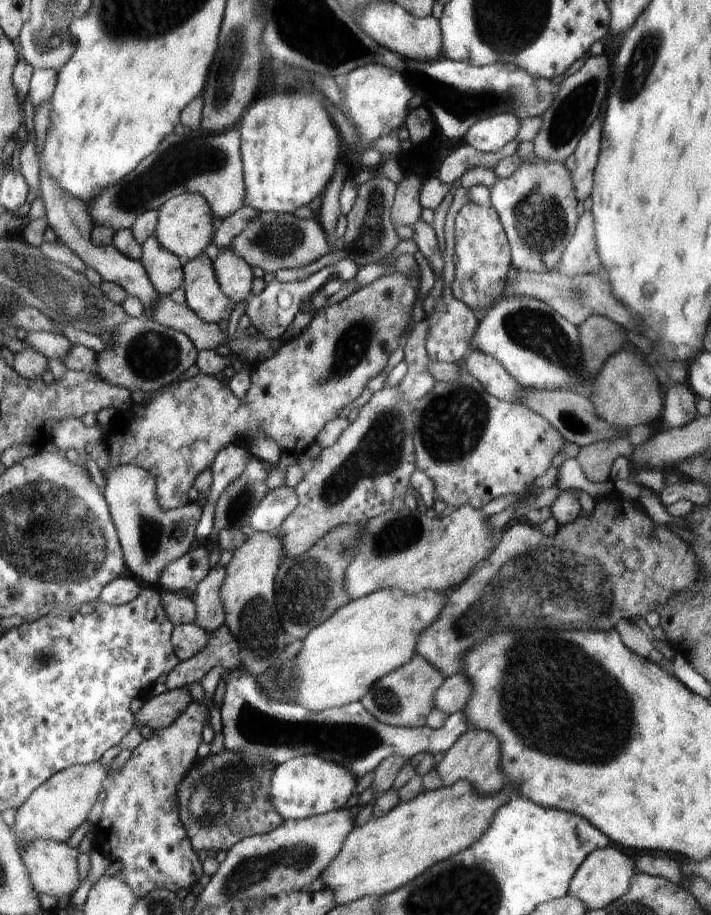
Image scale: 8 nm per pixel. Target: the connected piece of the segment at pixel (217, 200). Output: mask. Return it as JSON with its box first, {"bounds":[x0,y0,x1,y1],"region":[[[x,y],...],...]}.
{"bounds":[90,128,246,232],"region":[[[238,128],[204,138],[202,136],[186,138],[186,136],[176,136],[172,132],[166,138],[166,142],[162,142],[162,146],[158,145],[157,148],[158,150],[149,154],[132,172],[122,177],[116,184],[110,185],[96,200],[90,202],[90,216],[96,225],[111,228],[114,232],[130,229],[140,213],[152,209],[158,211],[169,198],[182,193],[203,195],[212,207],[213,213],[222,220],[246,205],[244,163],[241,162],[241,134]]]}

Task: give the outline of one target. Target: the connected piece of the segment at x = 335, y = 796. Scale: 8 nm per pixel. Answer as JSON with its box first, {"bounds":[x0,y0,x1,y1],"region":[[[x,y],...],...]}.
{"bounds":[270,754,357,819],"region":[[[313,754],[277,765],[270,794],[274,808],[283,819],[307,819],[322,812],[329,813],[342,808],[352,796],[357,780],[357,776],[350,769]]]}

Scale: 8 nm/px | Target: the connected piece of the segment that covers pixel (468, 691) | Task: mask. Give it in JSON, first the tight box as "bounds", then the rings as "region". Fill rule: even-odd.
{"bounds":[435,673,473,715],"region":[[[464,673],[453,674],[437,690],[435,708],[447,715],[464,711],[472,695],[473,686],[469,678]]]}

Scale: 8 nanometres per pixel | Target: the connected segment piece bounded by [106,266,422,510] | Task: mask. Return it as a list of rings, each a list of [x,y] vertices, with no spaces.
[[[419,266],[412,273],[395,271],[382,276],[369,285],[360,287],[341,302],[319,309],[298,337],[289,341],[282,341],[274,356],[264,361],[258,361],[251,366],[250,388],[244,399],[239,399],[230,390],[228,379],[222,381],[222,378],[216,378],[212,375],[204,376],[204,373],[198,373],[193,378],[182,380],[178,386],[162,388],[155,398],[147,402],[132,402],[126,410],[117,409],[116,416],[108,424],[109,431],[106,436],[106,446],[111,463],[142,466],[143,469],[151,470],[157,477],[158,502],[161,503],[163,508],[178,510],[181,506],[190,506],[192,502],[190,494],[194,494],[194,486],[198,486],[198,478],[202,478],[202,474],[206,474],[206,470],[214,470],[214,462],[218,462],[218,454],[222,454],[222,450],[226,450],[226,446],[242,444],[249,450],[249,444],[254,440],[254,435],[260,429],[274,438],[284,452],[289,452],[295,456],[306,454],[306,450],[310,450],[310,446],[314,446],[314,443],[318,442],[318,438],[322,438],[322,430],[326,430],[326,426],[330,426],[330,422],[334,422],[335,418],[342,418],[342,414],[346,414],[346,406],[350,406],[350,402],[358,402],[358,398],[362,398],[362,394],[366,394],[366,386],[370,386],[370,382],[374,382],[374,378],[378,378],[378,374],[382,374],[382,370],[390,370],[390,358],[394,358],[394,350],[398,350],[398,346],[403,346],[411,328],[415,325],[414,306],[418,306],[418,290],[422,290]]]

